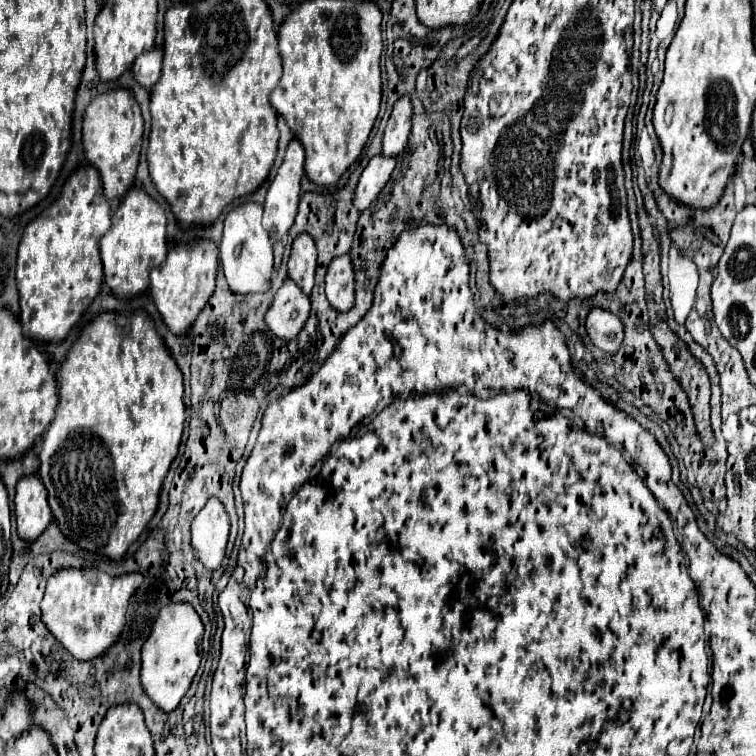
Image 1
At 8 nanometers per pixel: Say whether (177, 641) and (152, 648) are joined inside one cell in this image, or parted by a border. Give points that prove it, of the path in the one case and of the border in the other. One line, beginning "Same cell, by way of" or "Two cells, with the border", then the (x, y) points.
Same cell, by way of (164, 644)

